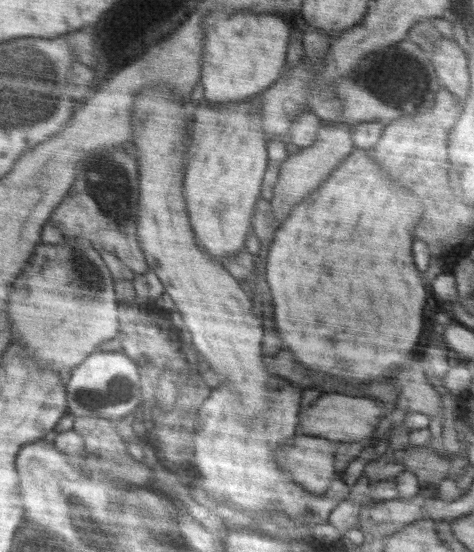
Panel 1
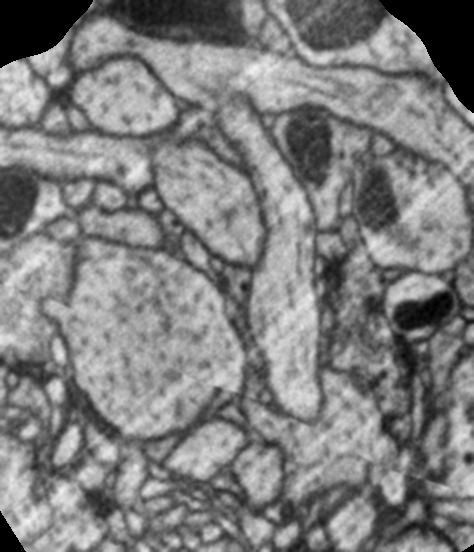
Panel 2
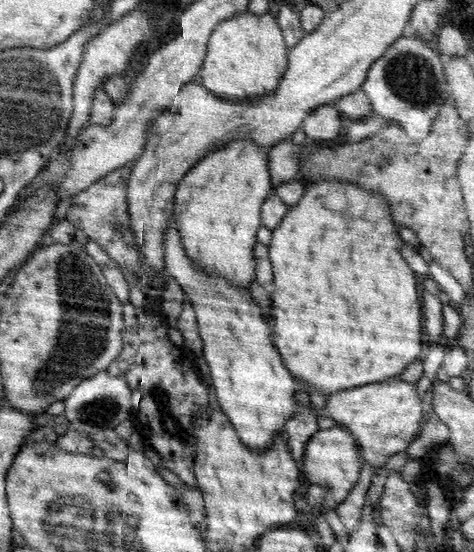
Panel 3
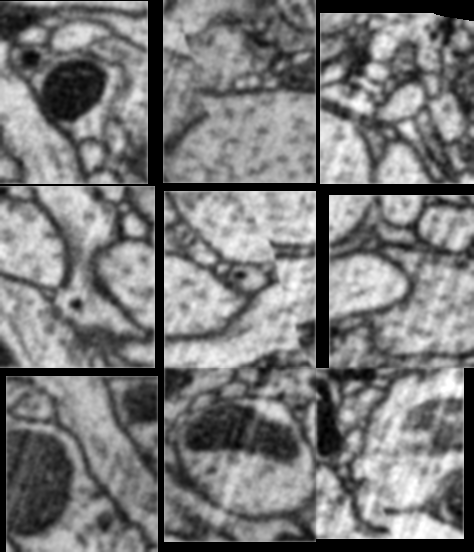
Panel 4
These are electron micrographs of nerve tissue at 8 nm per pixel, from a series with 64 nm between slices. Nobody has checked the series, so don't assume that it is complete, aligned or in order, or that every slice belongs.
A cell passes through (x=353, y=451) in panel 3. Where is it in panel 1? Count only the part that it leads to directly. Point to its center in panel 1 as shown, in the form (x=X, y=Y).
(x=309, y=460)

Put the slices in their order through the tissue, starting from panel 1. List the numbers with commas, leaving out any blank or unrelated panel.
1, 2, 4, 3

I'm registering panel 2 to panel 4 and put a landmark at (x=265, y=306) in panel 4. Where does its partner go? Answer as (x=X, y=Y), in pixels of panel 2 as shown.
(x=266, y=293)

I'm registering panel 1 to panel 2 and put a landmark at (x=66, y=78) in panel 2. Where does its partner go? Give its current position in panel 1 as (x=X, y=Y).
(x=282, y=8)

